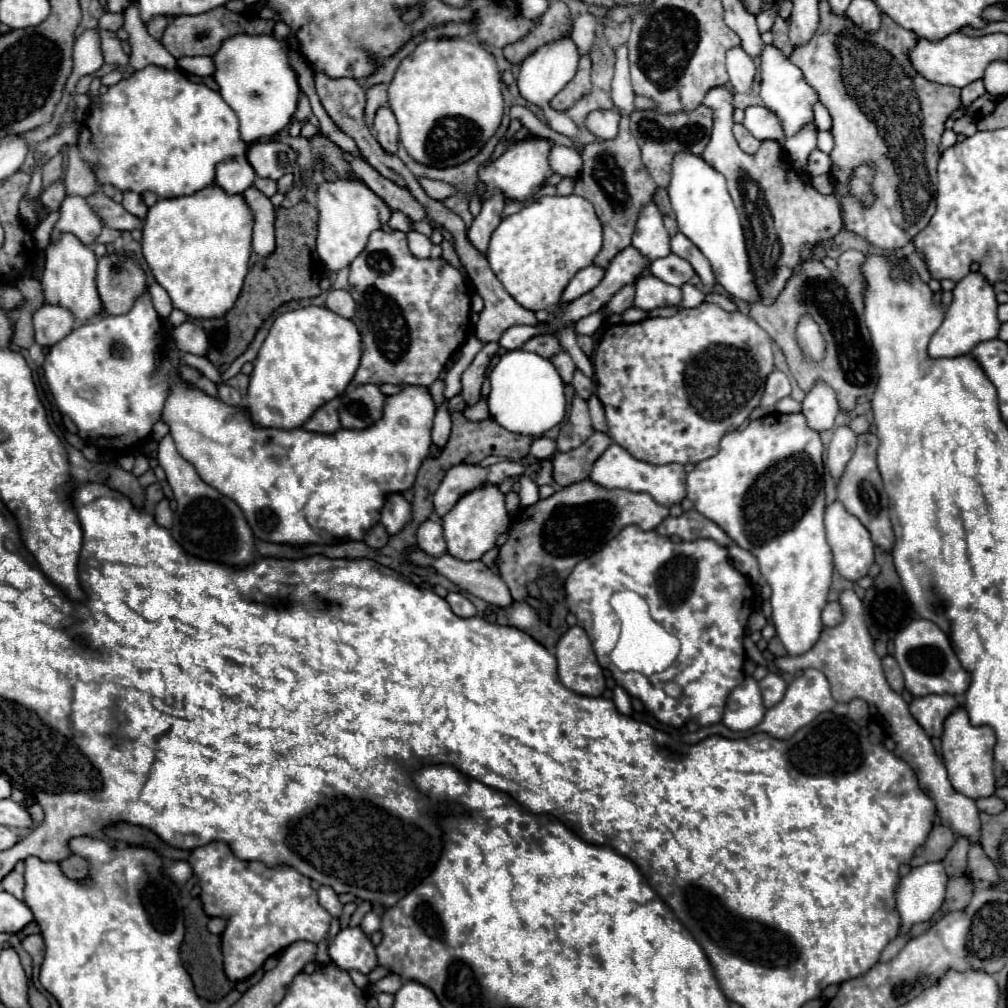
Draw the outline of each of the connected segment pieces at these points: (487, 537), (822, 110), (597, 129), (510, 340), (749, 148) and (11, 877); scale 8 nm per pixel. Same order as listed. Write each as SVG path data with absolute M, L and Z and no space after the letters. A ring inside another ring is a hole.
M487 484L475 488L459 498L459 502L443 516L443 538L447 542L447 552L459 560L481 560L485 552L489 552L499 534L507 530L509 516L505 508L505 494L495 484Z
M821 104L815 106L815 126L817 126L817 130L831 130L831 116L829 116L827 108Z
M595 110L585 118L585 128L599 140L611 140L619 132L619 118L615 110Z
M511 326L503 338L499 340L501 348L507 348L507 350L517 350L521 348L529 338L537 336L537 334L543 334L543 328L541 326Z
M735 124L735 126L733 126L733 134L735 134L737 142L741 142L741 150L743 150L743 152L747 152L747 154L755 154L755 152L759 150L761 142L759 142L757 138L753 138L753 136L745 130L743 124Z
M17 862L15 868L13 868L13 870L3 878L3 882L1 882L3 890L15 894L15 898L19 898L19 900L23 900L23 886L25 886L25 882L23 882L23 872L25 872L25 864L23 864L23 862Z

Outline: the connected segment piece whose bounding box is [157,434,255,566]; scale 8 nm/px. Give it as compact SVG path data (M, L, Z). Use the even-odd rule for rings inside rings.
M169 434L163 436L163 440L159 442L157 460L159 466L165 470L167 482L171 484L177 500L177 518L171 528L173 538L189 554L195 554L199 558L217 560L227 566L243 566L243 562L251 562L251 558L255 558L253 534L239 506L231 498L223 496L213 486L201 480L195 466L175 450L175 444Z

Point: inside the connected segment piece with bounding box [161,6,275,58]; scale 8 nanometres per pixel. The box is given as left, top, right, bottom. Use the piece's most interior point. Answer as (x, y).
(202, 35)

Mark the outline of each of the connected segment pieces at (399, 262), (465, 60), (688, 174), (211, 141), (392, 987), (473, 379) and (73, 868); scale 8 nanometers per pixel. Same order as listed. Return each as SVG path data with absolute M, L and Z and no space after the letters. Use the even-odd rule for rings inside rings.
M375 230L369 236L363 252L349 266L349 292L357 302L355 324L363 340L361 364L355 372L353 384L421 384L431 386L449 358L459 350L469 330L471 300L465 288L465 280L457 268L443 258L415 258L407 248L405 232Z
M463 38L419 42L415 50L403 58L389 84L389 106L399 122L399 142L415 162L431 168L451 168L471 160L497 132L503 120L501 86L503 82L497 64L481 44L473 44Z
M677 152L671 162L671 182L667 186L667 192L679 232L685 234L705 254L713 268L717 284L721 284L731 296L745 300L747 304L757 302L759 294L755 294L755 282L751 282L741 220L727 192L723 174L719 174L697 154Z
M145 66L143 70L137 70L133 72L129 78L123 78L119 84L115 86L109 86L105 94L101 94L99 98L99 104L91 106L89 108L89 114L85 116L85 120L81 122L81 128L79 128L79 142L77 142L77 150L83 158L83 162L87 162L97 178L97 184L111 184L115 188L119 188L121 192L137 192L137 194L143 194L143 192L155 192L163 198L179 198L179 196L191 196L199 190L203 190L205 186L211 186L215 182L215 166L227 158L235 158L235 156L241 156L245 154L249 148L249 144L243 142L241 134L239 134L239 120L235 118L235 112L227 106L227 102L223 102L221 94L207 88L205 84L197 84L197 82L191 82L181 70L165 70L165 68L159 68L159 66Z
M389 974L381 980L377 980L375 984L371 984L371 992L389 992L389 994L395 994L399 988L401 988L403 980L397 976L397 974Z
M485 344L479 354L475 356L475 360L469 364L469 368L463 372L463 400L471 406L477 404L481 398L481 384L485 380L485 372L489 370L489 364L493 360L493 356L499 352L499 344Z
M71 855L67 859L61 861L60 866L68 878L83 879L87 875L89 862L83 857Z

